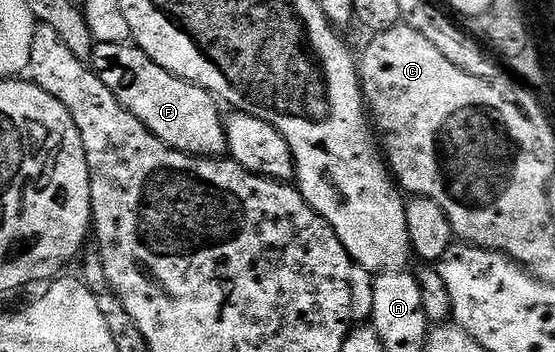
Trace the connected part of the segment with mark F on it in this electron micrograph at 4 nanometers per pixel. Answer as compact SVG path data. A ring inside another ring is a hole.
M96 42L92 47L90 65L98 80L114 92L118 104L142 120L148 131L170 148L183 154L195 154L197 158L220 158L227 151L224 118L217 99L201 86L182 80L154 64L139 46L128 42Z

